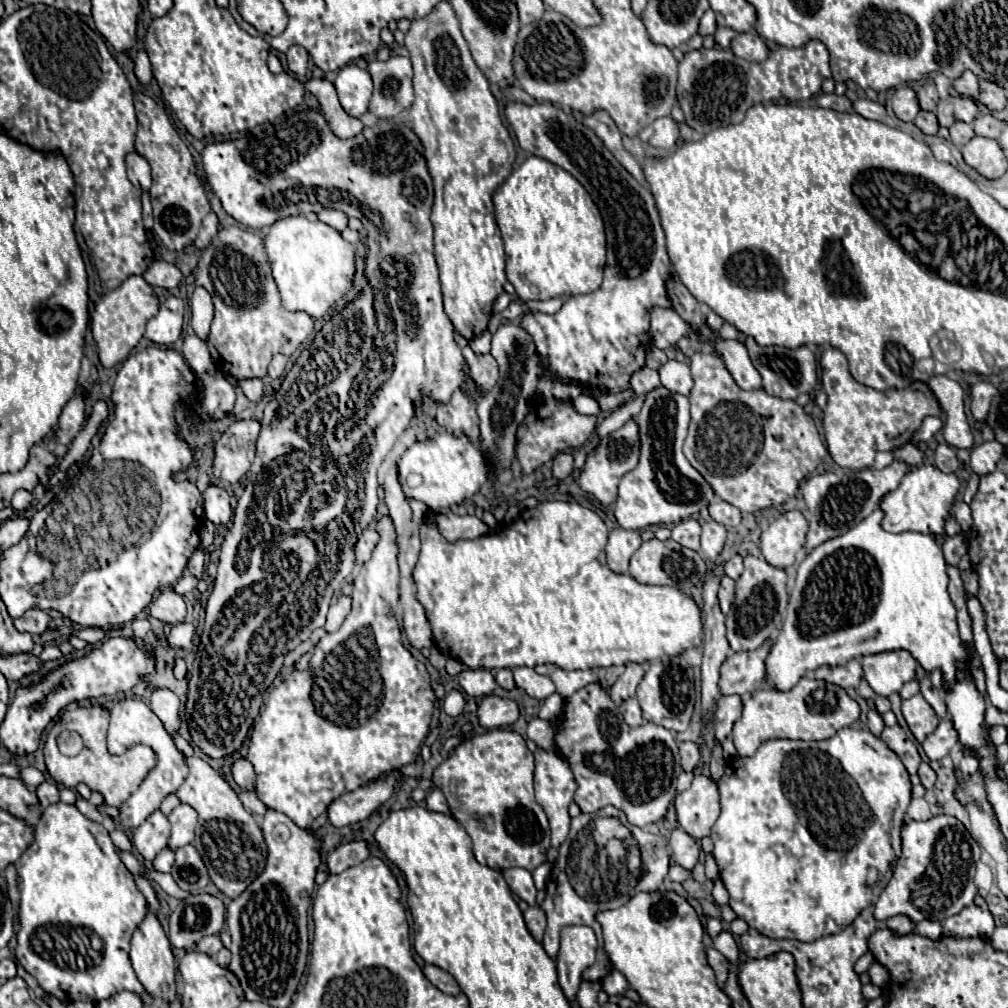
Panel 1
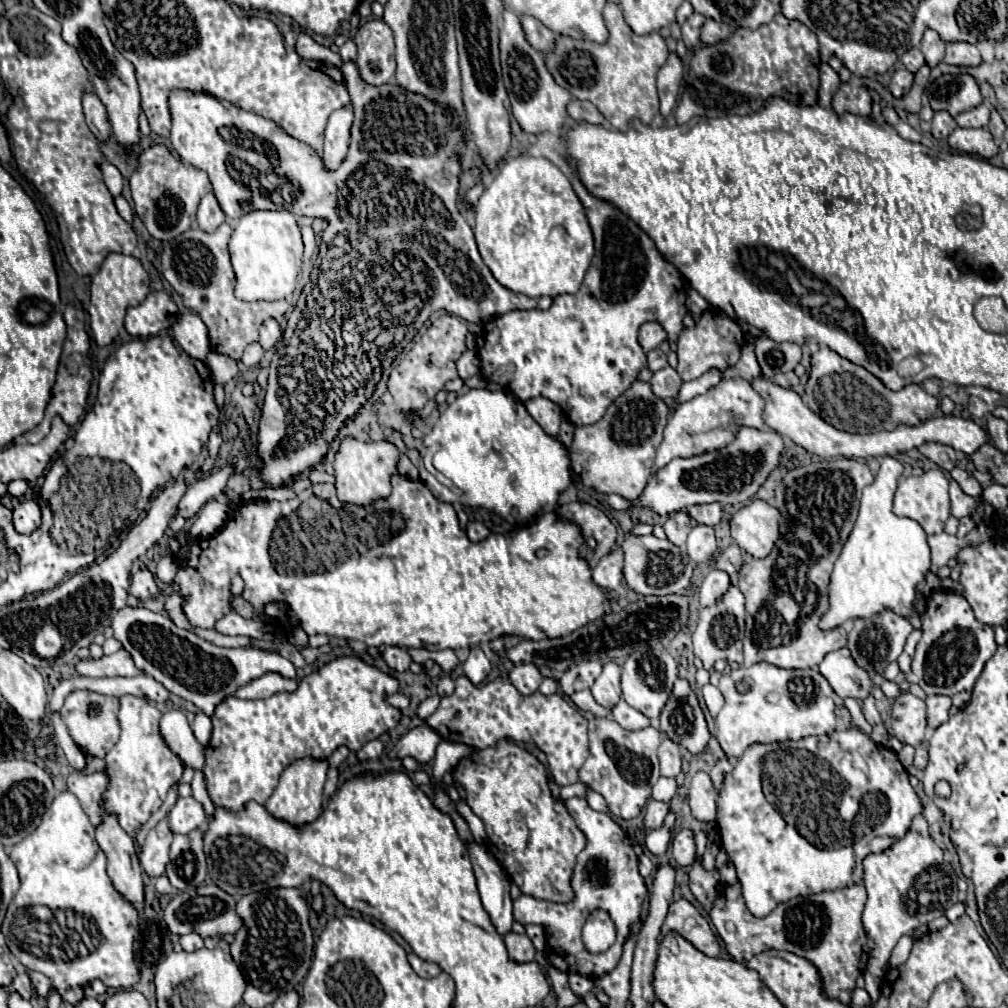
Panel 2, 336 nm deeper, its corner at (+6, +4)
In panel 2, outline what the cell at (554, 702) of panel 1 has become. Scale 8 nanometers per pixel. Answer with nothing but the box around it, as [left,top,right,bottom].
[426,676,586,786]

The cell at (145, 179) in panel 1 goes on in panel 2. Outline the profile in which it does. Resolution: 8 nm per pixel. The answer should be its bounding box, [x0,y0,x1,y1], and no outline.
[82,94,112,142]

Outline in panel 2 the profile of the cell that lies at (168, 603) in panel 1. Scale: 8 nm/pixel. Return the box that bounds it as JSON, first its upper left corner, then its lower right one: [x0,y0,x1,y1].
[130,570,160,600]

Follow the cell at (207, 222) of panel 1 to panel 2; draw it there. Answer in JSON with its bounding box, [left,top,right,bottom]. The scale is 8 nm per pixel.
[196,194,226,232]

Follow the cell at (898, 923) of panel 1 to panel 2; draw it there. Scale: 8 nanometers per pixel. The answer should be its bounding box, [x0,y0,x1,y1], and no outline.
[710,884,868,1006]

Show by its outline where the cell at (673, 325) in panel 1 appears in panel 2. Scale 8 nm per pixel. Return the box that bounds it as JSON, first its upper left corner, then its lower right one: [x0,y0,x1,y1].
[638,322,666,352]

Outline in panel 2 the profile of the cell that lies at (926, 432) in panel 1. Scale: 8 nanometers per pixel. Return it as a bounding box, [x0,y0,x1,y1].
[820,456,930,630]

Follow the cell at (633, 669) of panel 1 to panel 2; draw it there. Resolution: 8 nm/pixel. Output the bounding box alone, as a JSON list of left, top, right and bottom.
[592,662,622,708]

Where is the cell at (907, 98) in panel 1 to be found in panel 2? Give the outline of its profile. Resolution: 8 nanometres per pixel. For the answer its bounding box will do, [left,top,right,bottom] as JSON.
[888,68,914,98]

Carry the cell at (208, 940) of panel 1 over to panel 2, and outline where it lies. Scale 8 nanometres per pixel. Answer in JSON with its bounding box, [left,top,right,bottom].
[180,932,204,952]

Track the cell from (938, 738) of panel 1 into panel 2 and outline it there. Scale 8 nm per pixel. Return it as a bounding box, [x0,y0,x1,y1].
[926,696,952,730]

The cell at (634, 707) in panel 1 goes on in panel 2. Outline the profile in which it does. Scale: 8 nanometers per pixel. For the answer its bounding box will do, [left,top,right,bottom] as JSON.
[612,700,650,730]

